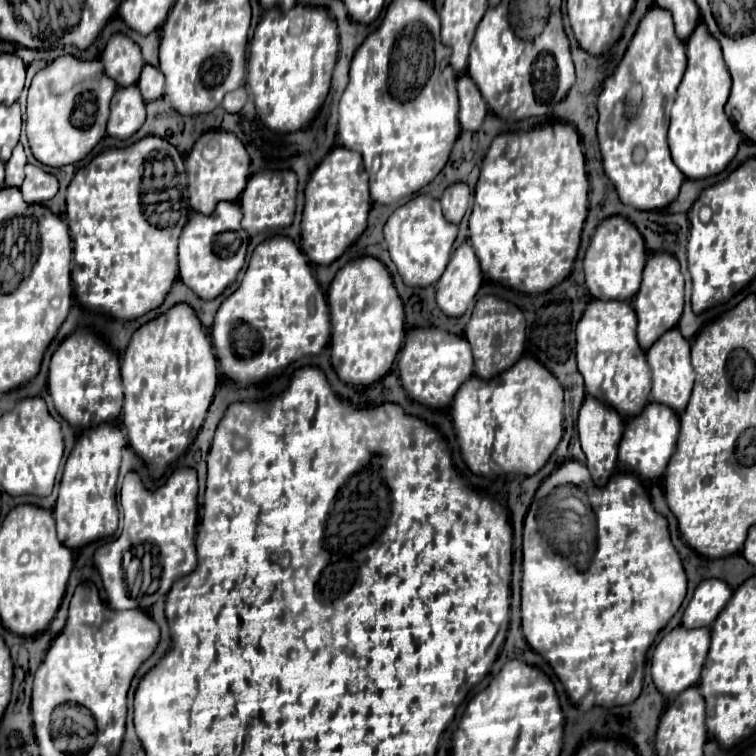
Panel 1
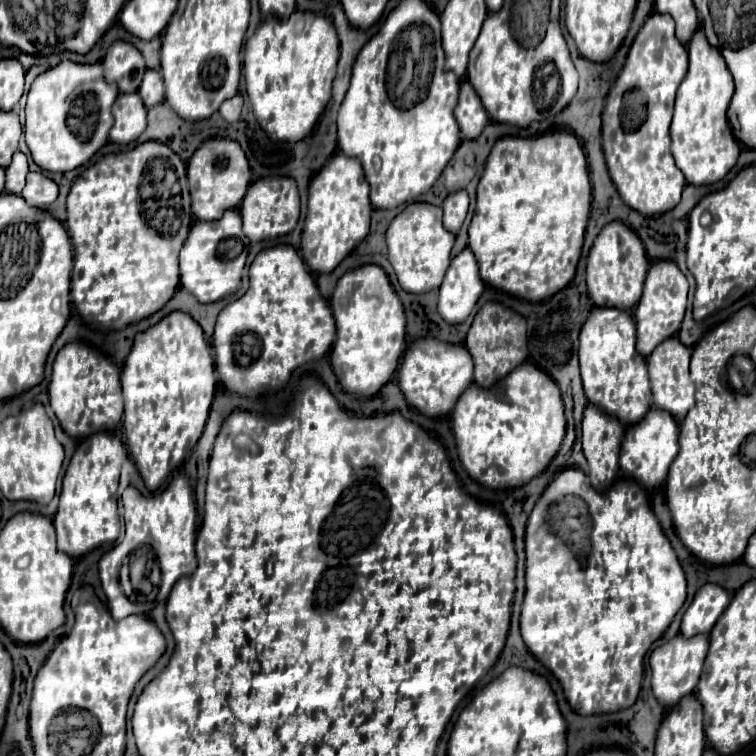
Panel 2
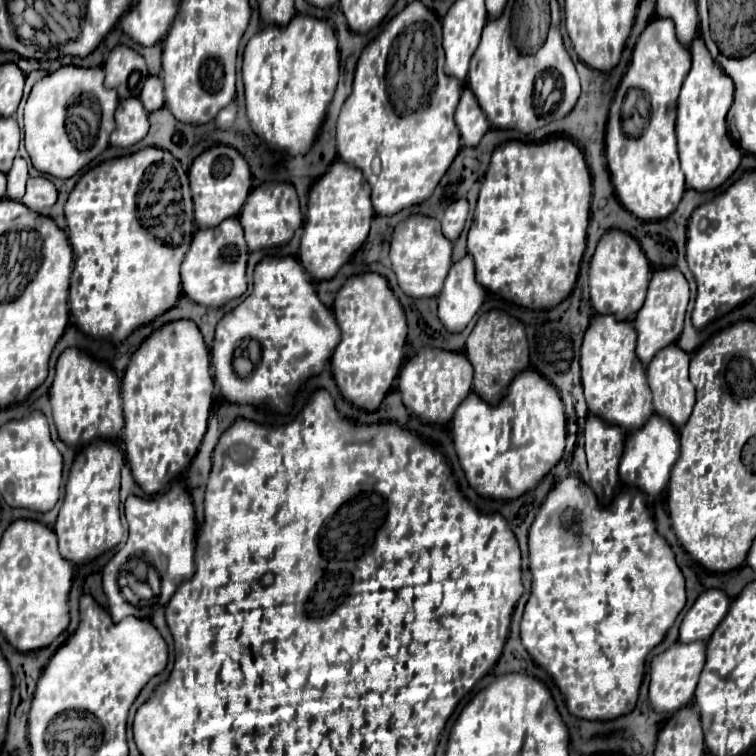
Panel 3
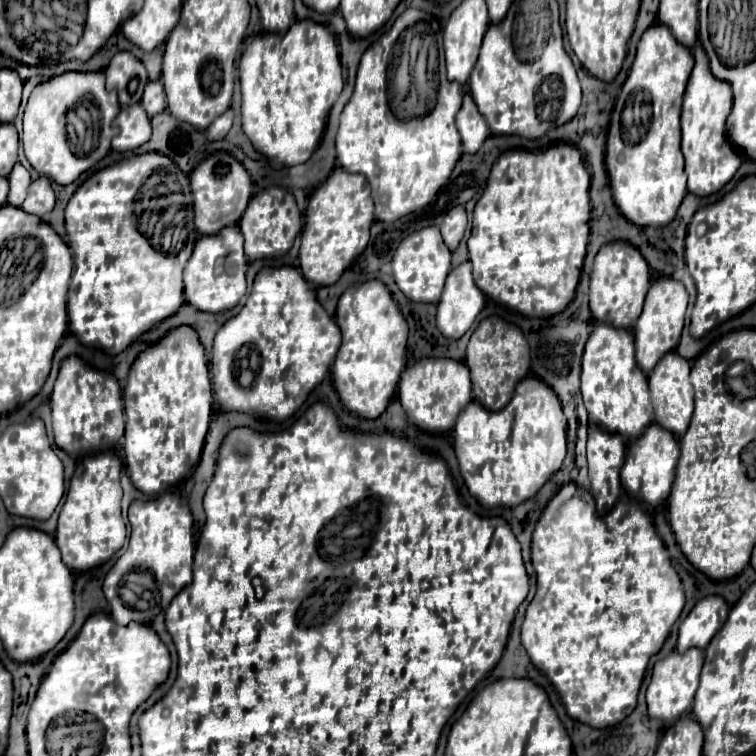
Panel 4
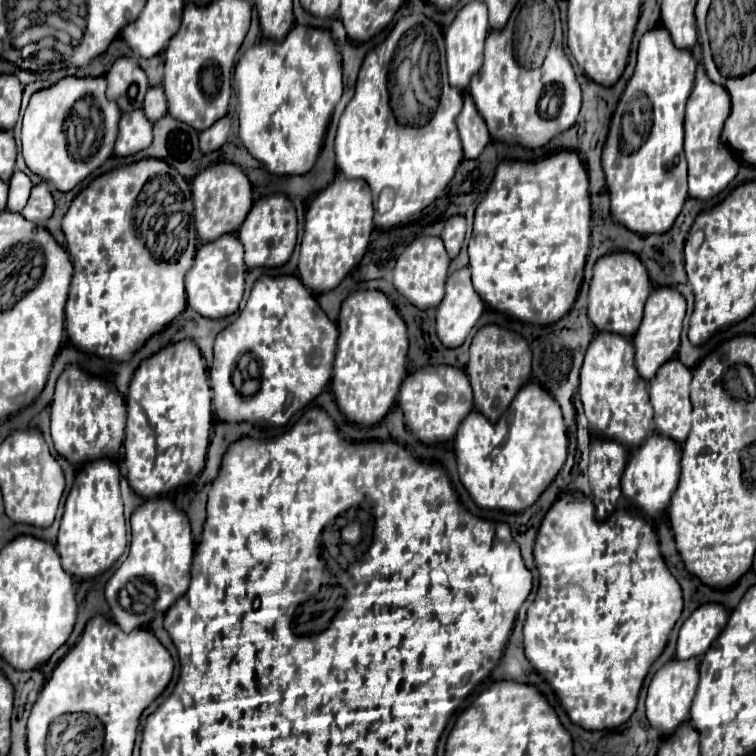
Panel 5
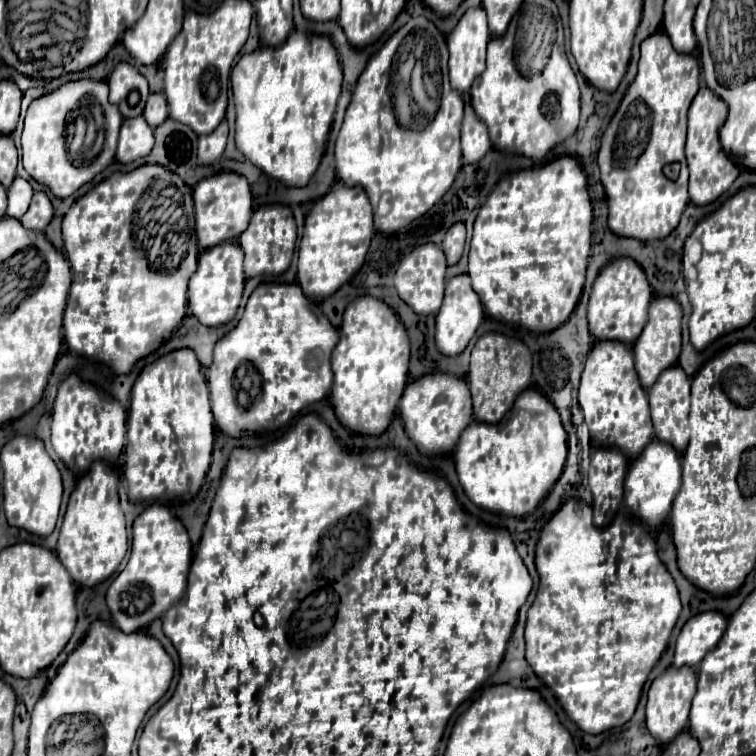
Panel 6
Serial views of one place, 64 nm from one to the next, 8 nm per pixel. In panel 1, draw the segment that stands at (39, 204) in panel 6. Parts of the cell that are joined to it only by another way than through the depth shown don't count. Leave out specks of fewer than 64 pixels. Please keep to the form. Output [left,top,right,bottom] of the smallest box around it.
[20,164,58,204]

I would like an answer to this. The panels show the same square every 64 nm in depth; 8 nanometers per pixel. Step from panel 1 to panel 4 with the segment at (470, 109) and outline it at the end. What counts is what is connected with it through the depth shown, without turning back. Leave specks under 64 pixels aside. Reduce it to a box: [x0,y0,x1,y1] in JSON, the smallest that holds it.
[456,94,490,154]

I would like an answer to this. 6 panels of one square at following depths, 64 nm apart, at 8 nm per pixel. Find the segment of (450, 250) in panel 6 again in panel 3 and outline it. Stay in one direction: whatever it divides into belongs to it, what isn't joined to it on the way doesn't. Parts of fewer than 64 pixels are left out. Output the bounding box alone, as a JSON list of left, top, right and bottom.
[442,200,468,240]

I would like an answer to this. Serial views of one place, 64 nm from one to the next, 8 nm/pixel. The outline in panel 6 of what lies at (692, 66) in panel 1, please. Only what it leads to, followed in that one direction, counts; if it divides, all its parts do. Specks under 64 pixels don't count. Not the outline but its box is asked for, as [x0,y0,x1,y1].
[686,86,740,206]

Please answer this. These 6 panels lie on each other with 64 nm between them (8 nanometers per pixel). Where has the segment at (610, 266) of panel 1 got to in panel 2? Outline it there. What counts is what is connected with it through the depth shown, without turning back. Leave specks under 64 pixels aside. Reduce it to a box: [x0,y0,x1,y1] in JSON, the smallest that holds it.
[586,220,650,310]

